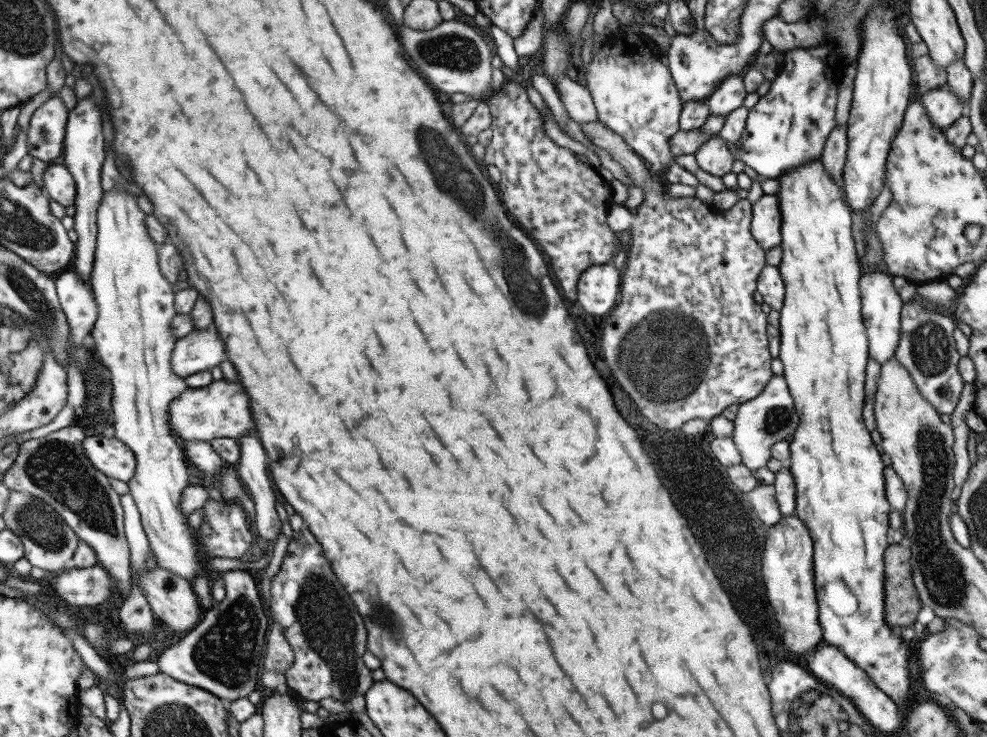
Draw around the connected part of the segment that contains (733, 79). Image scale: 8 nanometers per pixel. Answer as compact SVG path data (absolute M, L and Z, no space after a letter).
M732 75L717 86L716 90L708 96L706 103L708 114L713 116L725 117L729 112L742 106L745 95L747 94L742 84L742 75Z

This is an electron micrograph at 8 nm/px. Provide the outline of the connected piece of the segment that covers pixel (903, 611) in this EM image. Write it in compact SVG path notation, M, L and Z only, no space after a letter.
M904 543L888 545L884 551L883 616L890 627L912 627L920 598L912 582L910 553Z

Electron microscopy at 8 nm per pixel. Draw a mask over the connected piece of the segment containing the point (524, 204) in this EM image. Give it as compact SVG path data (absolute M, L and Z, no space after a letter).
M515 80L506 82L497 92L490 93L485 104L491 114L493 137L484 150L481 162L499 168L501 182L497 184L497 192L507 214L539 244L541 252L551 260L551 270L557 272L553 278L557 280L559 288L563 288L561 294L575 302L575 282L579 280L579 272L595 264L607 264L615 254L618 238L606 223L607 212L612 204L610 187L591 165L577 160L575 153L556 146L546 136L539 112L528 102L524 88Z

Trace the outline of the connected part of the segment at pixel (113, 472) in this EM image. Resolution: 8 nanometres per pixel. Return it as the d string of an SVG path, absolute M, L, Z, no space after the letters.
M101 433L93 434L81 441L81 448L83 448L85 458L93 465L93 468L99 470L106 477L127 482L134 475L135 458L133 453L123 442L117 440L115 437L107 438Z

